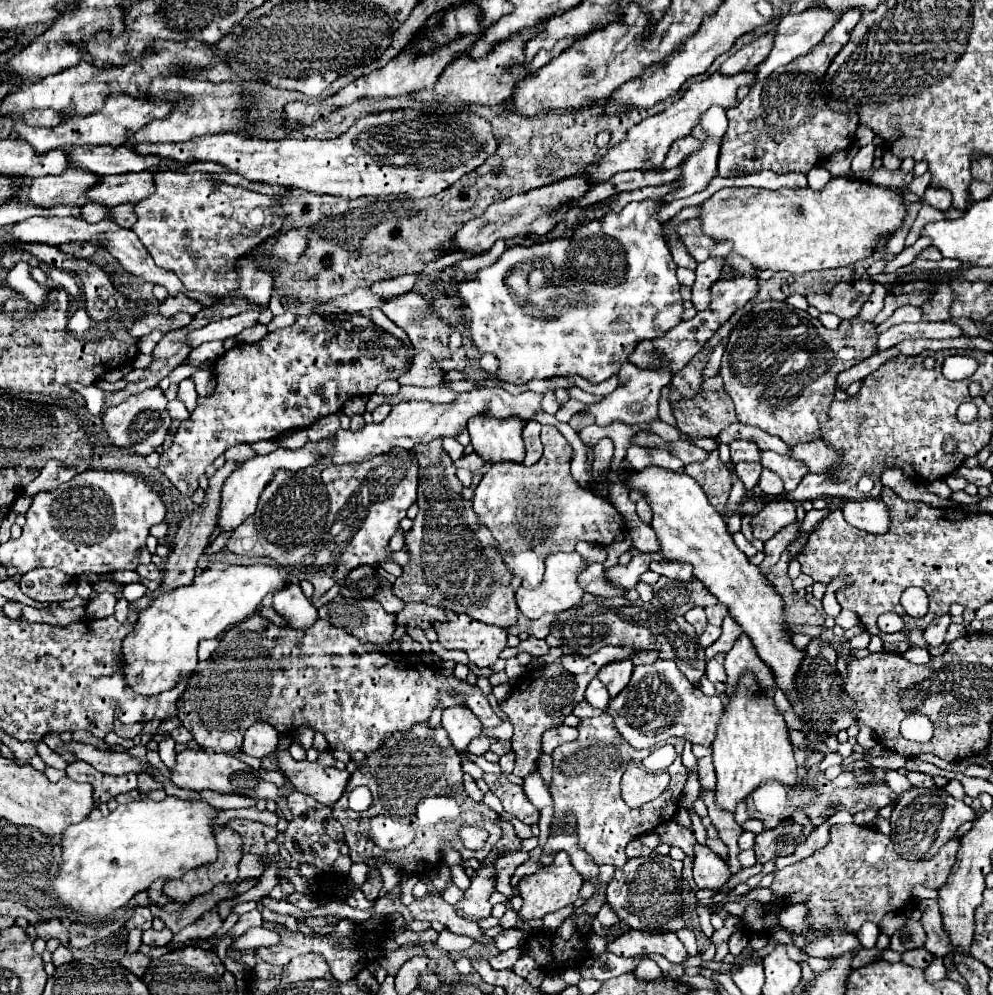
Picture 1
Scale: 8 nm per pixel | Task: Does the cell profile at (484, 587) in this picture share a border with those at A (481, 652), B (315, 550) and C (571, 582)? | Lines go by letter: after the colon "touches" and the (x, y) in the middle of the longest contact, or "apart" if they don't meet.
A: touches (476, 619)
B: touches (417, 474)
C: touches (516, 604)

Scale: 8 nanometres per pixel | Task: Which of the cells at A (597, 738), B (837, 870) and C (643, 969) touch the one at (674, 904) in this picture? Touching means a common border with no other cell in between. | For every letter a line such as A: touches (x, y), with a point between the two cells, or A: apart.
A: touches (623, 864)
B: apart
C: apart

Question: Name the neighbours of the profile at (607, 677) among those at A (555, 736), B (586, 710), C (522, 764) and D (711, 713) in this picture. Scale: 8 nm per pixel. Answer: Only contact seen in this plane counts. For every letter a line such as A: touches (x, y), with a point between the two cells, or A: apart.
A: apart
B: apart
C: touches (611, 662)
D: touches (626, 685)

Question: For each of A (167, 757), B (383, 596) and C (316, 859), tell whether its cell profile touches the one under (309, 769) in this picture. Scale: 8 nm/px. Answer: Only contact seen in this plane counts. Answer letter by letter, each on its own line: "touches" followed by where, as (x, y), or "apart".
A: apart
B: apart
C: touches (311, 796)

